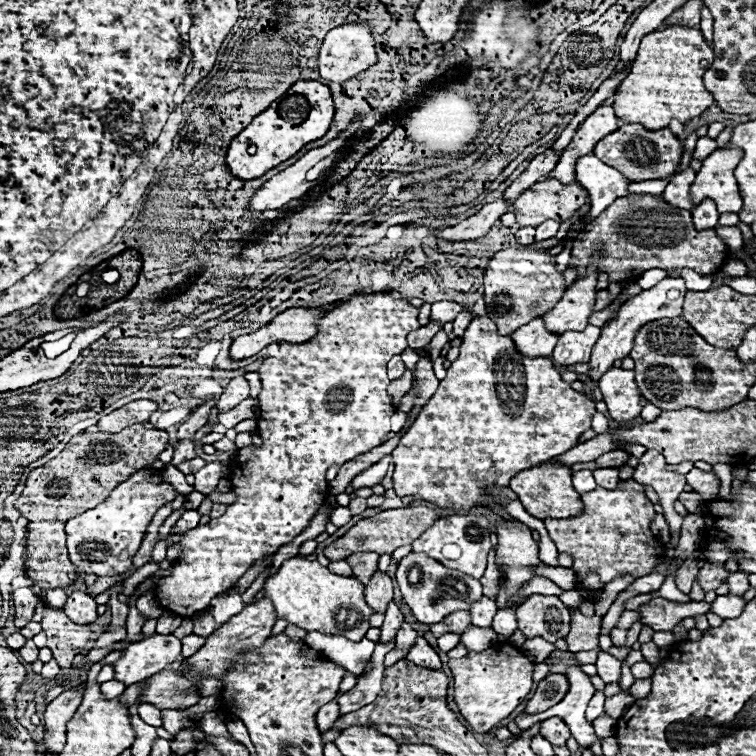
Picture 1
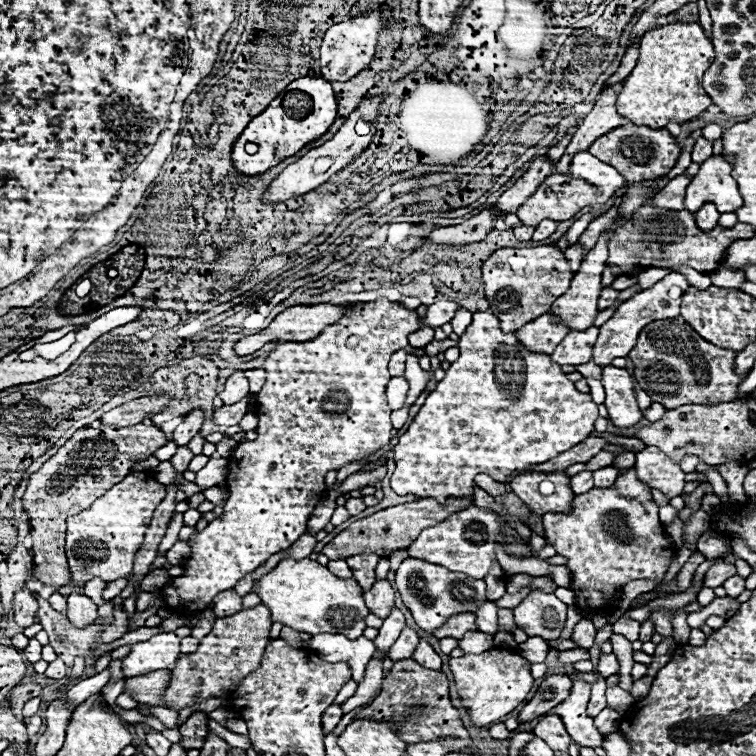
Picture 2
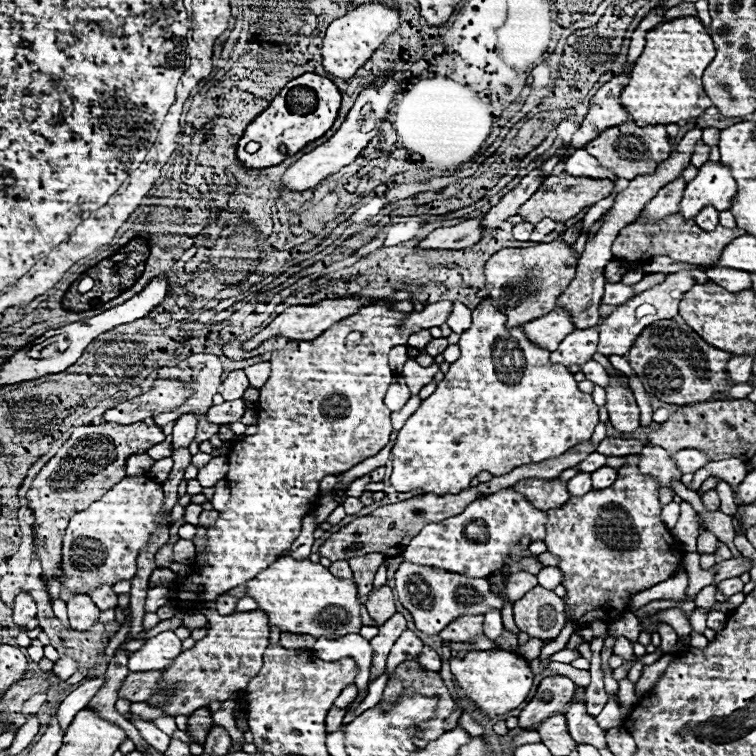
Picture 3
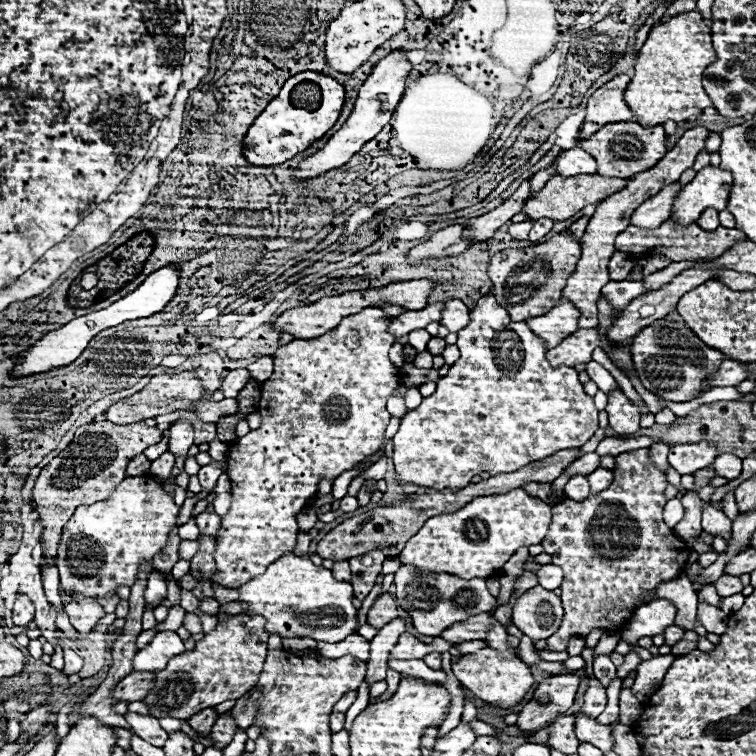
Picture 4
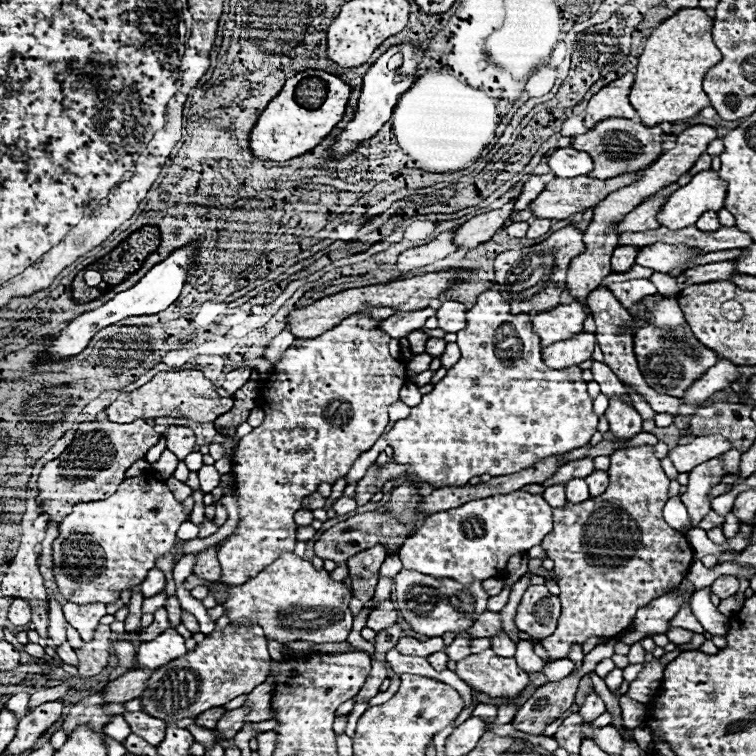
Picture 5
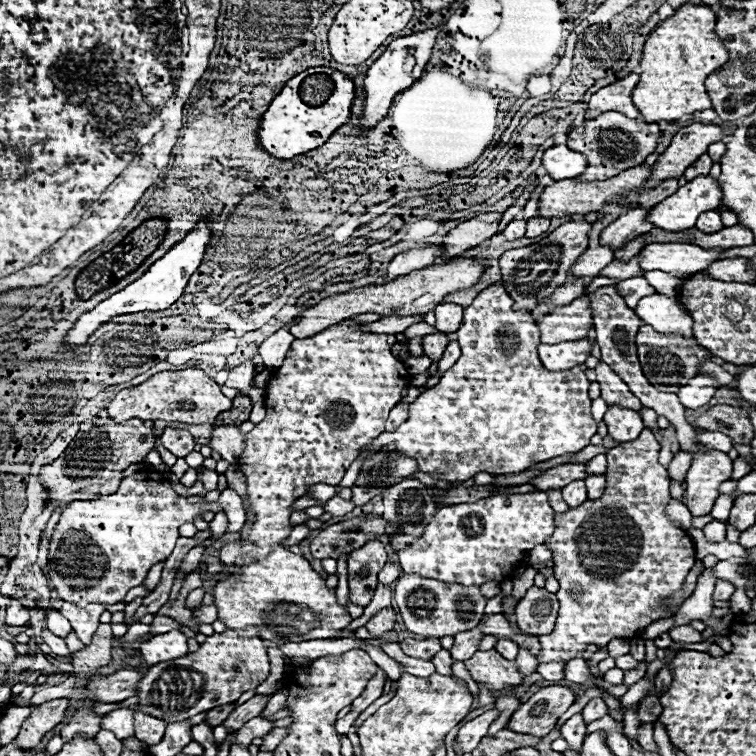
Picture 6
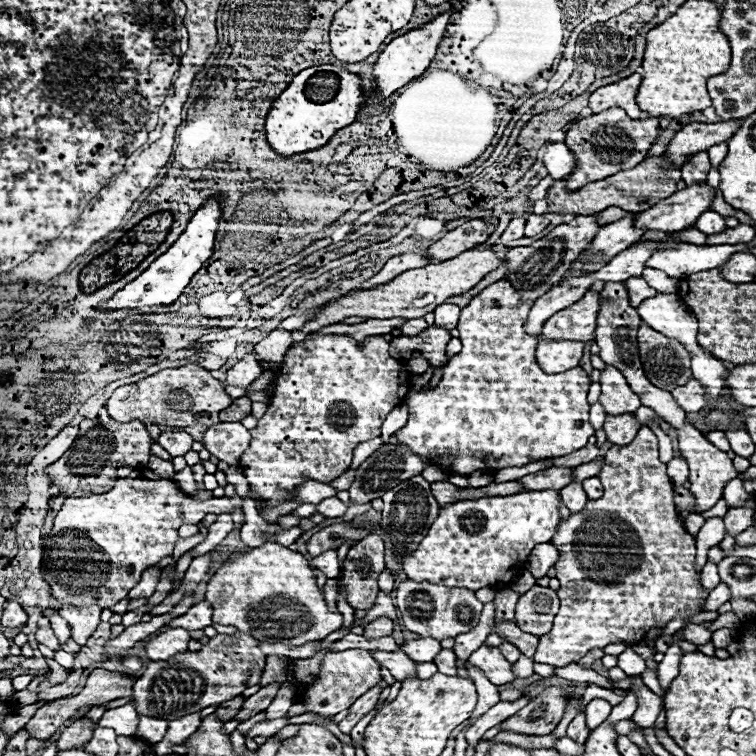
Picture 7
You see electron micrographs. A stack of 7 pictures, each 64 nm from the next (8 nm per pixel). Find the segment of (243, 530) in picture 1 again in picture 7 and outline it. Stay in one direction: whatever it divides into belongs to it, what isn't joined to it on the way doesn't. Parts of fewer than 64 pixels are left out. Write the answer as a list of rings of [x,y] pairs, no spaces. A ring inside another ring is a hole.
[[[346,336],[296,342],[284,356],[272,402],[268,404],[266,414],[258,420],[258,426],[250,430],[250,448],[240,458],[250,488],[258,494],[258,508],[284,502],[288,492],[306,480],[330,482],[342,476],[352,462],[354,448],[360,442],[380,436],[382,422],[392,408],[404,402],[408,390],[408,370],[388,354],[388,342],[384,336],[370,336],[364,344]]]

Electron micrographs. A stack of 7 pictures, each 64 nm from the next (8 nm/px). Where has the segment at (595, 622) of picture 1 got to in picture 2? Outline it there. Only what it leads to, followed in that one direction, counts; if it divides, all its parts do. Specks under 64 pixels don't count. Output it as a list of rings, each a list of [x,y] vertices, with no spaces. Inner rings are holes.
[[[584,620],[584,624],[576,624],[574,626],[574,634],[572,634],[572,642],[576,644],[576,648],[590,648],[596,636],[596,628],[590,620]]]

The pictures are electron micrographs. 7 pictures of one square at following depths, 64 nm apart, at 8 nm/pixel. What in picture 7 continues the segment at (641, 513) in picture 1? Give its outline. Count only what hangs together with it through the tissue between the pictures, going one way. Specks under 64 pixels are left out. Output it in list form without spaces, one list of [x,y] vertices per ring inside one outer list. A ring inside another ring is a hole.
[[[642,426],[634,442],[630,442],[628,446],[612,446],[604,456],[604,466],[598,478],[602,478],[604,484],[602,498],[590,500],[582,512],[572,514],[568,520],[560,520],[558,532],[552,538],[552,544],[560,550],[560,558],[554,566],[556,578],[560,580],[560,612],[554,618],[550,634],[540,636],[540,644],[534,654],[534,662],[540,664],[568,666],[570,662],[578,662],[590,650],[604,648],[612,642],[642,642],[644,636],[656,626],[666,626],[682,614],[700,614],[698,608],[704,602],[702,574],[696,570],[696,540],[684,530],[684,522],[676,512],[672,482],[666,474],[666,464],[658,460],[656,434]]]

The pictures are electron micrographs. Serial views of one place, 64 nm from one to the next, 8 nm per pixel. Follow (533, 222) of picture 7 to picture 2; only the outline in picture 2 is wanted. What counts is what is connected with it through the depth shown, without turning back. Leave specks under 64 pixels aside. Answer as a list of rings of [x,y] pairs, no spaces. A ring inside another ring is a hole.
[[[542,220],[542,222],[536,226],[536,232],[532,234],[532,240],[544,240],[544,238],[548,238],[554,230],[556,230],[556,222],[554,222],[554,220]]]

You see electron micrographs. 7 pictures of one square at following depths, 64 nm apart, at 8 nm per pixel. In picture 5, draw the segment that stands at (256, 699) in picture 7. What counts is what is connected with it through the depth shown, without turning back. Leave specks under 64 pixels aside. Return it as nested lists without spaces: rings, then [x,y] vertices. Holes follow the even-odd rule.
[[[240,706],[240,708],[236,708],[236,710],[228,710],[228,712],[220,718],[216,730],[222,732],[222,738],[224,738],[224,740],[230,740],[230,738],[234,738],[234,734],[244,726],[244,720],[246,720],[248,714],[250,714],[250,706]]]

